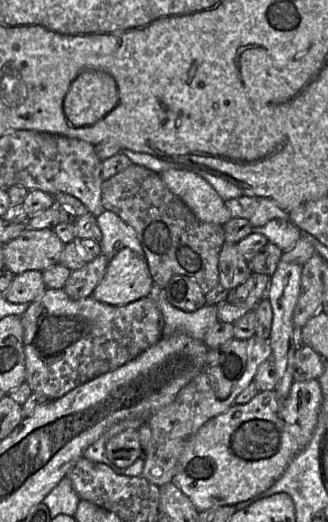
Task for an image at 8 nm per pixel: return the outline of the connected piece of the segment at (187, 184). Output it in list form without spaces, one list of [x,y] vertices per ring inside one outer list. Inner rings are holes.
[[[171,168],[158,174],[167,188],[179,197],[200,221],[224,226],[232,219],[225,201],[195,172]]]

